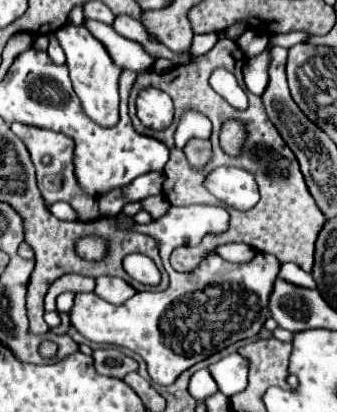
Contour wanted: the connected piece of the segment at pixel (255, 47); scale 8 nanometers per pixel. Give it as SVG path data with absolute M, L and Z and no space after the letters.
M243 33L241 35L241 41L237 43L241 47L241 51L247 55L247 57L253 57L253 55L259 55L267 49L269 45L269 37L265 33Z

